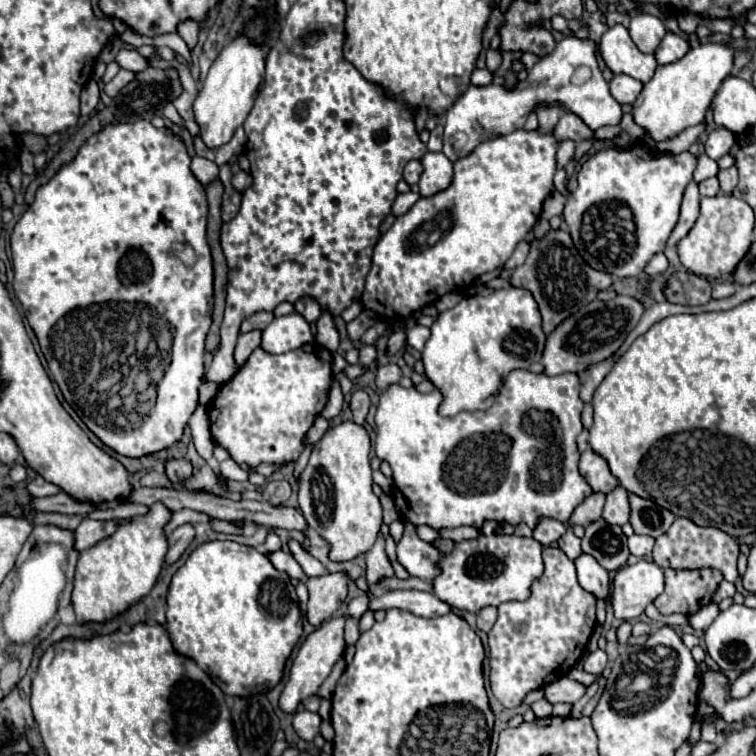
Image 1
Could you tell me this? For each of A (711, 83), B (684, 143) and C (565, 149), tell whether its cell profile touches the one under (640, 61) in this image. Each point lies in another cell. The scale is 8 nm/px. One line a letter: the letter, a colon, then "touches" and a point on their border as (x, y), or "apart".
A: touches (652, 75)
B: apart
C: apart

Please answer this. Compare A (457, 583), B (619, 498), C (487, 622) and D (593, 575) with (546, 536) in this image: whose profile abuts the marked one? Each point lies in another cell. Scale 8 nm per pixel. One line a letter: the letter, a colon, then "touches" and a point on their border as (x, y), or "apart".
A: touches (537, 541)
B: apart
C: apart
D: apart

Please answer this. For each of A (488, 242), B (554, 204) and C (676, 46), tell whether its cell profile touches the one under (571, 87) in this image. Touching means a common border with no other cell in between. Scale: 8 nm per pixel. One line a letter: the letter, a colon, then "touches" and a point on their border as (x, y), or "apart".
A: touches (487, 140)
B: apart
C: apart

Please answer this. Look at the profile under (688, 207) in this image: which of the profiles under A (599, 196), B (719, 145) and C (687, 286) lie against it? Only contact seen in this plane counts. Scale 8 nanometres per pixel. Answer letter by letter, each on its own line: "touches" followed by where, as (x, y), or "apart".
A: touches (678, 213)
B: apart
C: apart

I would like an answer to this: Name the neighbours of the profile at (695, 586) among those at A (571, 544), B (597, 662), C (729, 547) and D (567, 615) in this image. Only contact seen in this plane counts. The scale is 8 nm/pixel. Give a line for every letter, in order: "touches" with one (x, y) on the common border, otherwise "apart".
A: apart
B: apart
C: touches (697, 569)
D: apart

